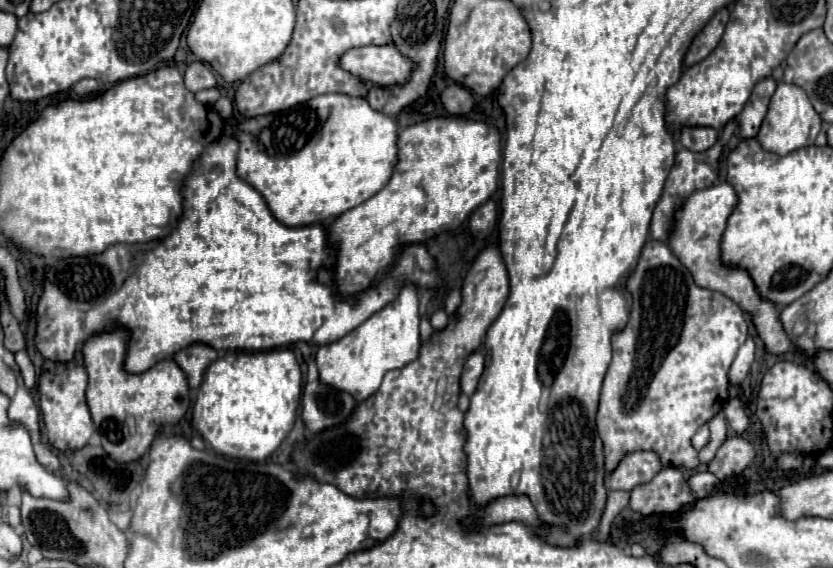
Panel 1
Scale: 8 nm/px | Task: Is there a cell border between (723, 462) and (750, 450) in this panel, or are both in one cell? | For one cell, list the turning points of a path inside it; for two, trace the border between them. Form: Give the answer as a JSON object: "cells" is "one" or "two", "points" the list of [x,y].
{"cells":"one","points":[[736,456]]}

